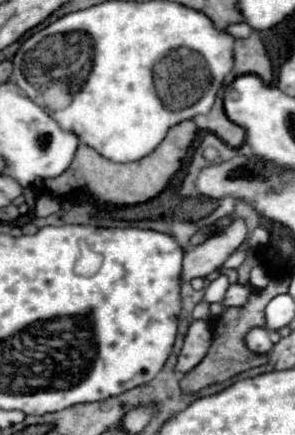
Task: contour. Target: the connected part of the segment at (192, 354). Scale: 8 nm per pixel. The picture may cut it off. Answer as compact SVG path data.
M195 320L189 326L189 332L185 336L185 344L181 348L179 360L175 370L185 374L191 368L195 368L207 354L207 346L211 346L211 330L209 330L209 322L205 320Z

